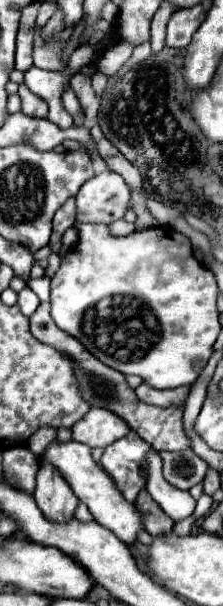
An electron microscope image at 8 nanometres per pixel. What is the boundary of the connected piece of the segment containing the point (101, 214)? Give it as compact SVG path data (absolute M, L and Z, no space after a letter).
M105 170L87 180L77 196L77 222L111 224L121 220L131 208L131 192L125 180L111 170Z

